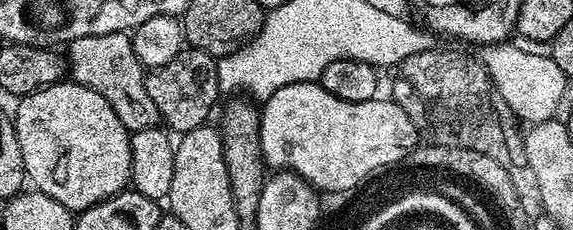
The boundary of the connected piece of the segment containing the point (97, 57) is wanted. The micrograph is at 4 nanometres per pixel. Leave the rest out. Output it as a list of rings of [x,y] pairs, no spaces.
[[[127,33],[92,34],[88,38],[76,38],[68,46],[68,52],[70,52],[70,56],[68,55],[69,79],[75,84],[84,85],[88,90],[99,92],[108,102],[108,106],[116,110],[116,118],[120,118],[127,132],[134,132],[137,128],[152,128],[159,123],[156,102],[152,102],[152,98],[148,98],[146,93],[146,72],[133,52],[133,42]]]

